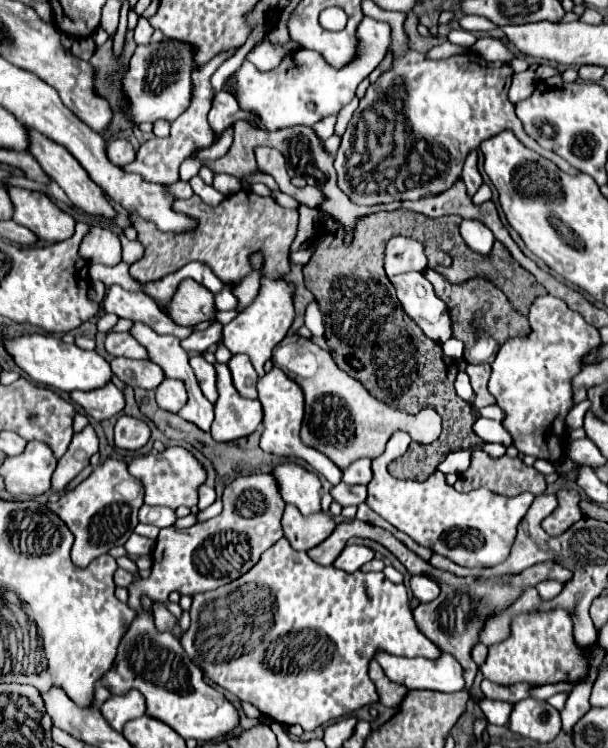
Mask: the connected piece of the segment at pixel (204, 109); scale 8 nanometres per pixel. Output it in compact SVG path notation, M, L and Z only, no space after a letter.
M231 48L227 52L219 52L217 56L213 56L207 64L197 66L193 70L193 98L189 108L171 124L171 136L169 138L151 138L145 144L141 144L141 148L137 150L137 158L125 166L123 170L129 174L139 174L145 182L157 182L157 184L173 184L179 180L179 166L181 162L193 154L195 148L199 146L211 146L213 144L213 130L207 122L207 114L213 106L213 98L215 98L215 90L211 86L211 76L215 74L215 70L227 60L231 58L239 48Z

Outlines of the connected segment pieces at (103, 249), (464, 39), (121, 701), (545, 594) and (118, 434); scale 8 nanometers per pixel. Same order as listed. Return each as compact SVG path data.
M93 226L91 232L81 242L79 254L91 264L117 264L121 260L121 242L109 228Z
M454 29L449 33L448 40L452 44L457 44L459 46L469 49L477 41L477 38L471 32L465 31L463 29Z
M129 694L129 698L113 698L111 696L101 706L101 714L113 730L121 732L123 724L127 720L133 720L133 718L145 714L145 702L141 702L141 694Z
M547 580L547 582L541 582L537 586L537 592L539 592L539 596L543 600L549 600L549 598L555 598L561 592L561 588L563 588L563 584L559 584L555 580Z
M121 416L115 424L115 446L123 450L139 450L143 448L151 438L149 426L131 416Z

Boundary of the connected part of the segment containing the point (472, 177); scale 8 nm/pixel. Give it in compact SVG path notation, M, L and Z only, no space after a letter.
M471 150L465 164L463 164L463 180L465 180L469 196L473 196L479 190L479 186L483 184L483 178L477 170L477 150Z

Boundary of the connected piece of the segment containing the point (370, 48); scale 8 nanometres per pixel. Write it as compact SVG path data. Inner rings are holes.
M363 16L355 36L359 42L357 54L343 68L333 68L325 62L321 54L301 48L297 52L287 54L277 68L267 72L257 70L251 62L243 62L241 68L231 74L229 82L225 82L225 90L235 94L241 110L247 114L253 112L267 130L313 126L325 116L339 114L339 110L353 100L359 82L367 78L385 58L385 52L391 44L391 26L387 22Z

